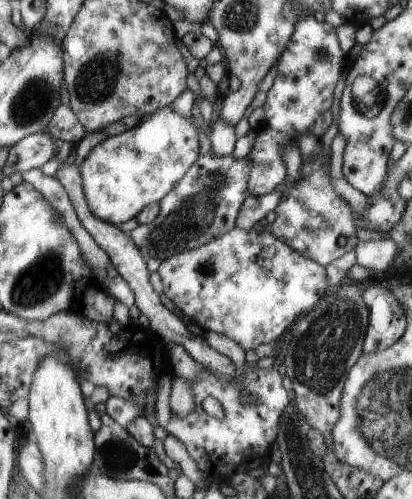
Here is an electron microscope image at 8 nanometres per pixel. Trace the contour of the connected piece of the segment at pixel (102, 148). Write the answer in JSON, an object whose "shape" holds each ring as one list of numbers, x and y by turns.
{"shape":[[168,105,140,118,136,126,99,142,79,166,89,209,99,219,111,225,119,226,122,222,136,217,145,206,159,203,201,155,198,137,200,130,191,117,182,116]]}

